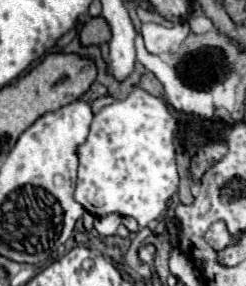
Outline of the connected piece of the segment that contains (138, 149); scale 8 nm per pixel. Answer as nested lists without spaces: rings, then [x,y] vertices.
[[[137,87],[127,99],[103,107],[91,123],[89,137],[77,149],[79,169],[75,201],[93,217],[117,213],[133,217],[139,227],[163,217],[167,199],[179,191],[179,173],[175,161],[175,119],[163,99]]]

